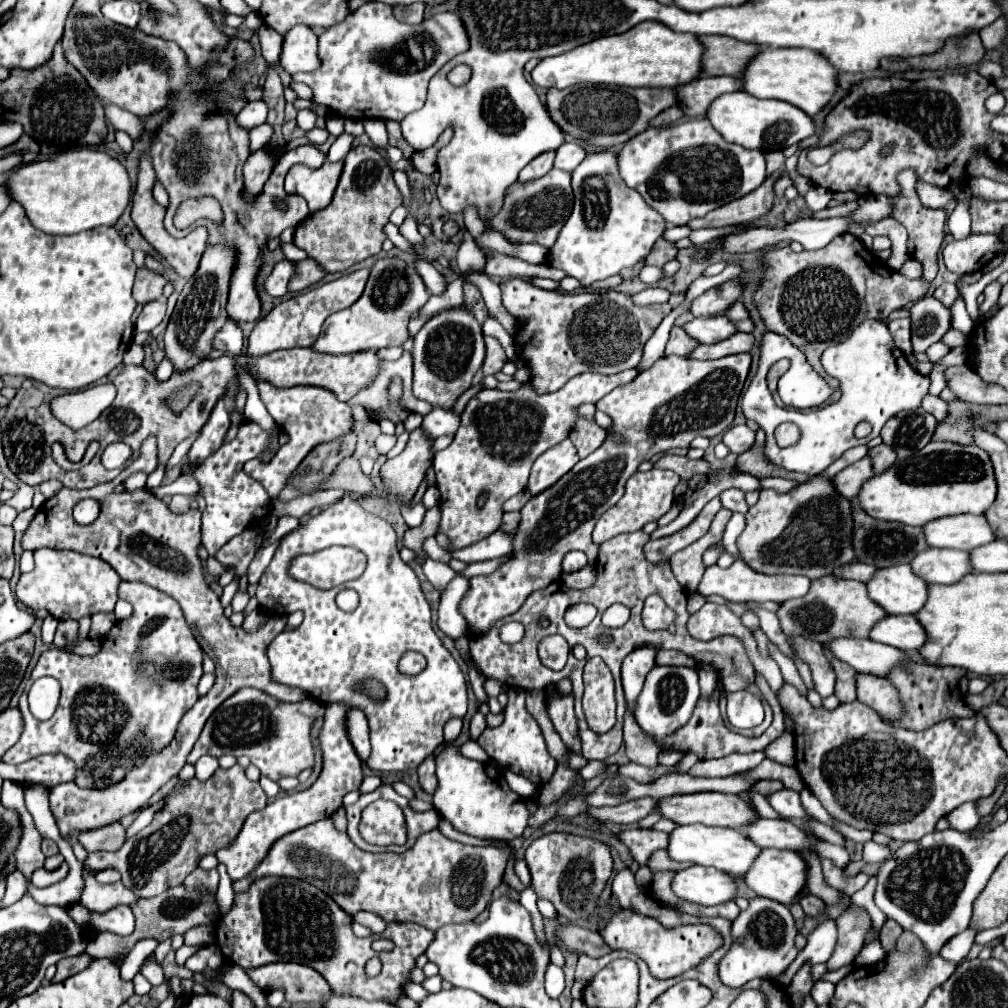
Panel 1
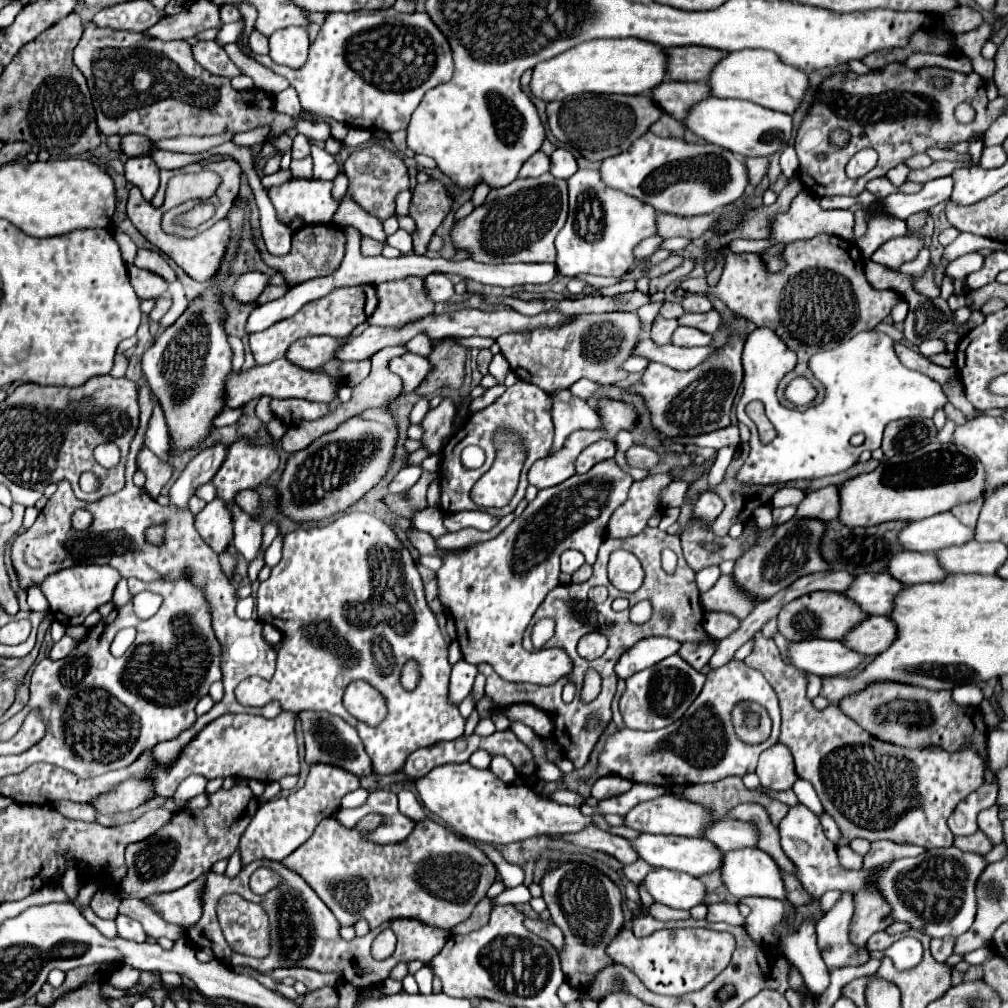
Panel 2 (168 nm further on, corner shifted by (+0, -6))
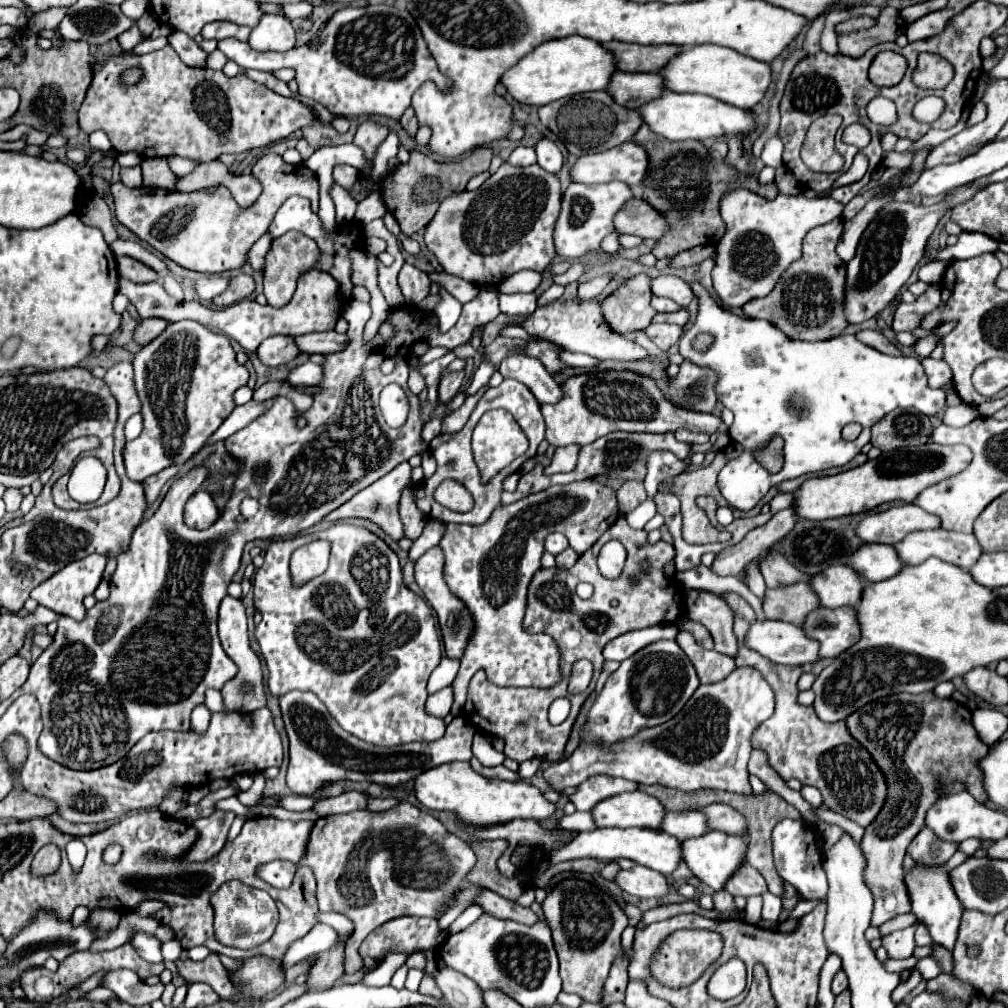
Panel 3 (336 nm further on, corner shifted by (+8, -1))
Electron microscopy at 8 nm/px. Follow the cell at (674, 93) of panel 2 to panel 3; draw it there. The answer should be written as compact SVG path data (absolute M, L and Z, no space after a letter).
M614 73L610 77L608 87L604 89L618 105L628 109L636 109L650 101L652 97L660 95L662 77L658 73Z

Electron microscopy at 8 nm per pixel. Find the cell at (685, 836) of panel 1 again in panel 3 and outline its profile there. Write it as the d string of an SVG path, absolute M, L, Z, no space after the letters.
M594 829L594 831L582 831L572 841L572 845L568 845L560 851L550 851L548 861L558 863L558 861L566 861L566 859L580 859L580 857L594 857L594 859L606 859L606 861L618 861L618 859L624 857L624 859L630 859L638 865L656 869L660 873L672 873L676 869L676 865L682 861L680 841L666 835L664 831L654 831L654 829Z

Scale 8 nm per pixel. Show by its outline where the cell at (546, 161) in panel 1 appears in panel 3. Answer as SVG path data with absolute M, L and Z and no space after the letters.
M516 147L512 151L512 155L508 157L510 165L516 165L516 167L526 167L526 165L534 165L536 163L536 153L532 147Z

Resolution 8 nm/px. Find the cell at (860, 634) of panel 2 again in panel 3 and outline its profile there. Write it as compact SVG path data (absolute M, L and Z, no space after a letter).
M818 607L808 613L802 629L808 637L820 643L820 657L824 659L834 659L860 639L860 629L852 607Z

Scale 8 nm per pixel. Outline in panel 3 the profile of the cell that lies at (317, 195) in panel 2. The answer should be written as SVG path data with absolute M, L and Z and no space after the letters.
M266 153L252 167L252 175L260 181L262 195L250 207L240 207L226 187L218 187L212 193L178 193L144 187L130 189L124 183L114 183L110 187L116 205L114 213L116 219L142 241L190 271L234 271L244 265L244 249L248 255L250 247L266 233L276 211L290 195L308 197L312 201L312 211L318 211L318 179L304 163L286 165L280 155Z

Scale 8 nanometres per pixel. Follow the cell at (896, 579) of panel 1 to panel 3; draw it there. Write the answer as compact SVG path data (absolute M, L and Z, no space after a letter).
M832 565L832 569L812 575L808 585L824 607L854 607L860 601L864 579L846 565Z

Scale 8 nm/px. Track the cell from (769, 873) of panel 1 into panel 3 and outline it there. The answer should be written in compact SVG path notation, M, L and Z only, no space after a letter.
M708 831L700 837L682 841L682 861L688 865L688 869L694 873L694 877L698 877L702 883L712 887L714 891L720 891L724 887L724 883L732 877L732 873L744 861L746 849L748 849L748 845L744 841L740 841L738 835L728 835L722 831Z

